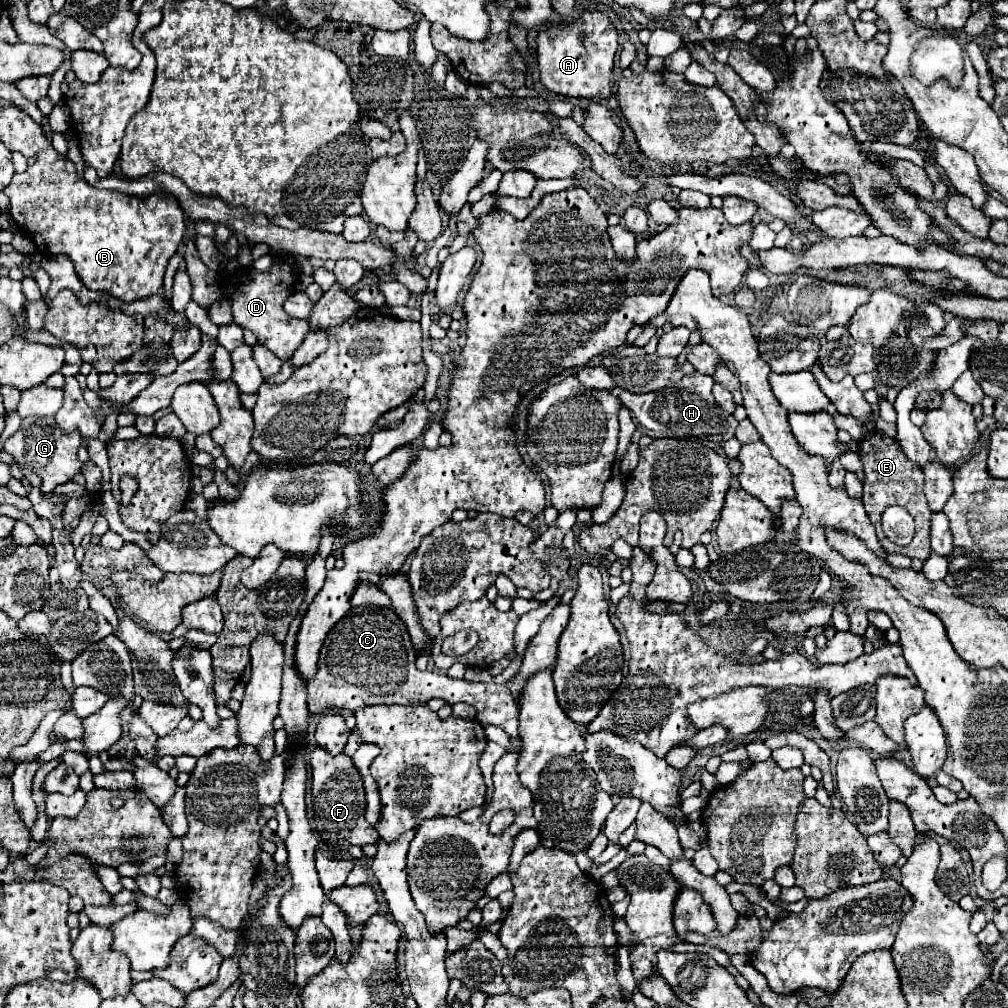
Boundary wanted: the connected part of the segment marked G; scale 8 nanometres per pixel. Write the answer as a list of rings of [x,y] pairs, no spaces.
[[[41,417],[41,419],[25,419],[19,427],[17,433],[13,433],[3,449],[25,469],[37,473],[41,477],[39,489],[43,493],[53,493],[55,485],[67,483],[75,473],[81,471],[81,461],[77,459],[77,449],[81,445],[81,435],[69,433],[65,435],[63,431],[57,431],[53,427],[53,417]]]

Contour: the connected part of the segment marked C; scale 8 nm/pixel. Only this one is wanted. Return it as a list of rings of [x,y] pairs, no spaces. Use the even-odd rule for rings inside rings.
[[[353,607],[327,635],[317,671],[309,679],[309,713],[319,715],[331,709],[357,711],[367,705],[423,705],[429,699],[443,699],[449,705],[459,701],[477,709],[477,721],[481,725],[497,725],[513,739],[513,751],[517,753],[519,731],[517,715],[519,707],[513,703],[509,689],[497,683],[471,683],[465,679],[451,679],[445,673],[425,673],[415,667],[417,653],[405,623],[393,609],[381,607]]]

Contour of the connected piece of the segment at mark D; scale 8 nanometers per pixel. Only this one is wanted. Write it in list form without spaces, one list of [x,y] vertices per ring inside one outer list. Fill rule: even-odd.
[[[285,261],[273,263],[273,269],[269,273],[257,273],[255,269],[251,269],[243,281],[227,281],[227,295],[233,303],[233,321],[245,329],[251,329],[257,337],[257,343],[273,351],[281,361],[291,359],[309,333],[309,321],[293,319],[283,311],[283,301],[295,289],[295,277],[297,273],[293,265]],[[235,283],[239,285],[235,287]]]

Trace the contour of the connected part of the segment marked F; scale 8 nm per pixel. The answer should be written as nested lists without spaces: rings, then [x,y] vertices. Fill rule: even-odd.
[[[315,749],[311,751],[311,769],[313,769],[313,821],[315,831],[319,833],[321,841],[333,851],[341,853],[353,845],[365,847],[369,843],[377,843],[379,835],[363,817],[365,813],[365,791],[357,769],[347,755],[329,755],[327,751]]]

